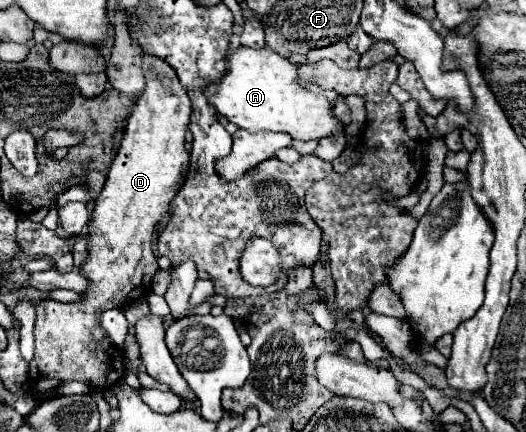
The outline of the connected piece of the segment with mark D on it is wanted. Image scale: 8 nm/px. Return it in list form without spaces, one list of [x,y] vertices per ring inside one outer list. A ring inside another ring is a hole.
[[[143,55],[143,73],[147,79],[145,91],[139,95],[137,105],[133,107],[131,117],[127,119],[125,135],[121,147],[113,159],[113,165],[107,171],[107,181],[103,191],[95,201],[95,209],[89,221],[87,231],[87,259],[83,261],[79,273],[87,273],[87,281],[91,281],[91,289],[81,295],[79,303],[59,303],[53,299],[43,299],[37,305],[37,321],[35,321],[35,355],[29,363],[31,381],[53,379],[57,383],[79,381],[89,387],[111,389],[117,381],[125,377],[125,357],[123,351],[117,349],[101,327],[101,309],[109,307],[125,307],[137,299],[143,299],[151,293],[151,279],[155,273],[135,273],[139,261],[143,259],[145,243],[151,243],[157,223],[167,213],[171,199],[177,189],[183,185],[187,169],[189,169],[189,153],[185,151],[185,133],[189,125],[191,101],[187,91],[179,83],[179,77],[173,67],[165,61]]]

